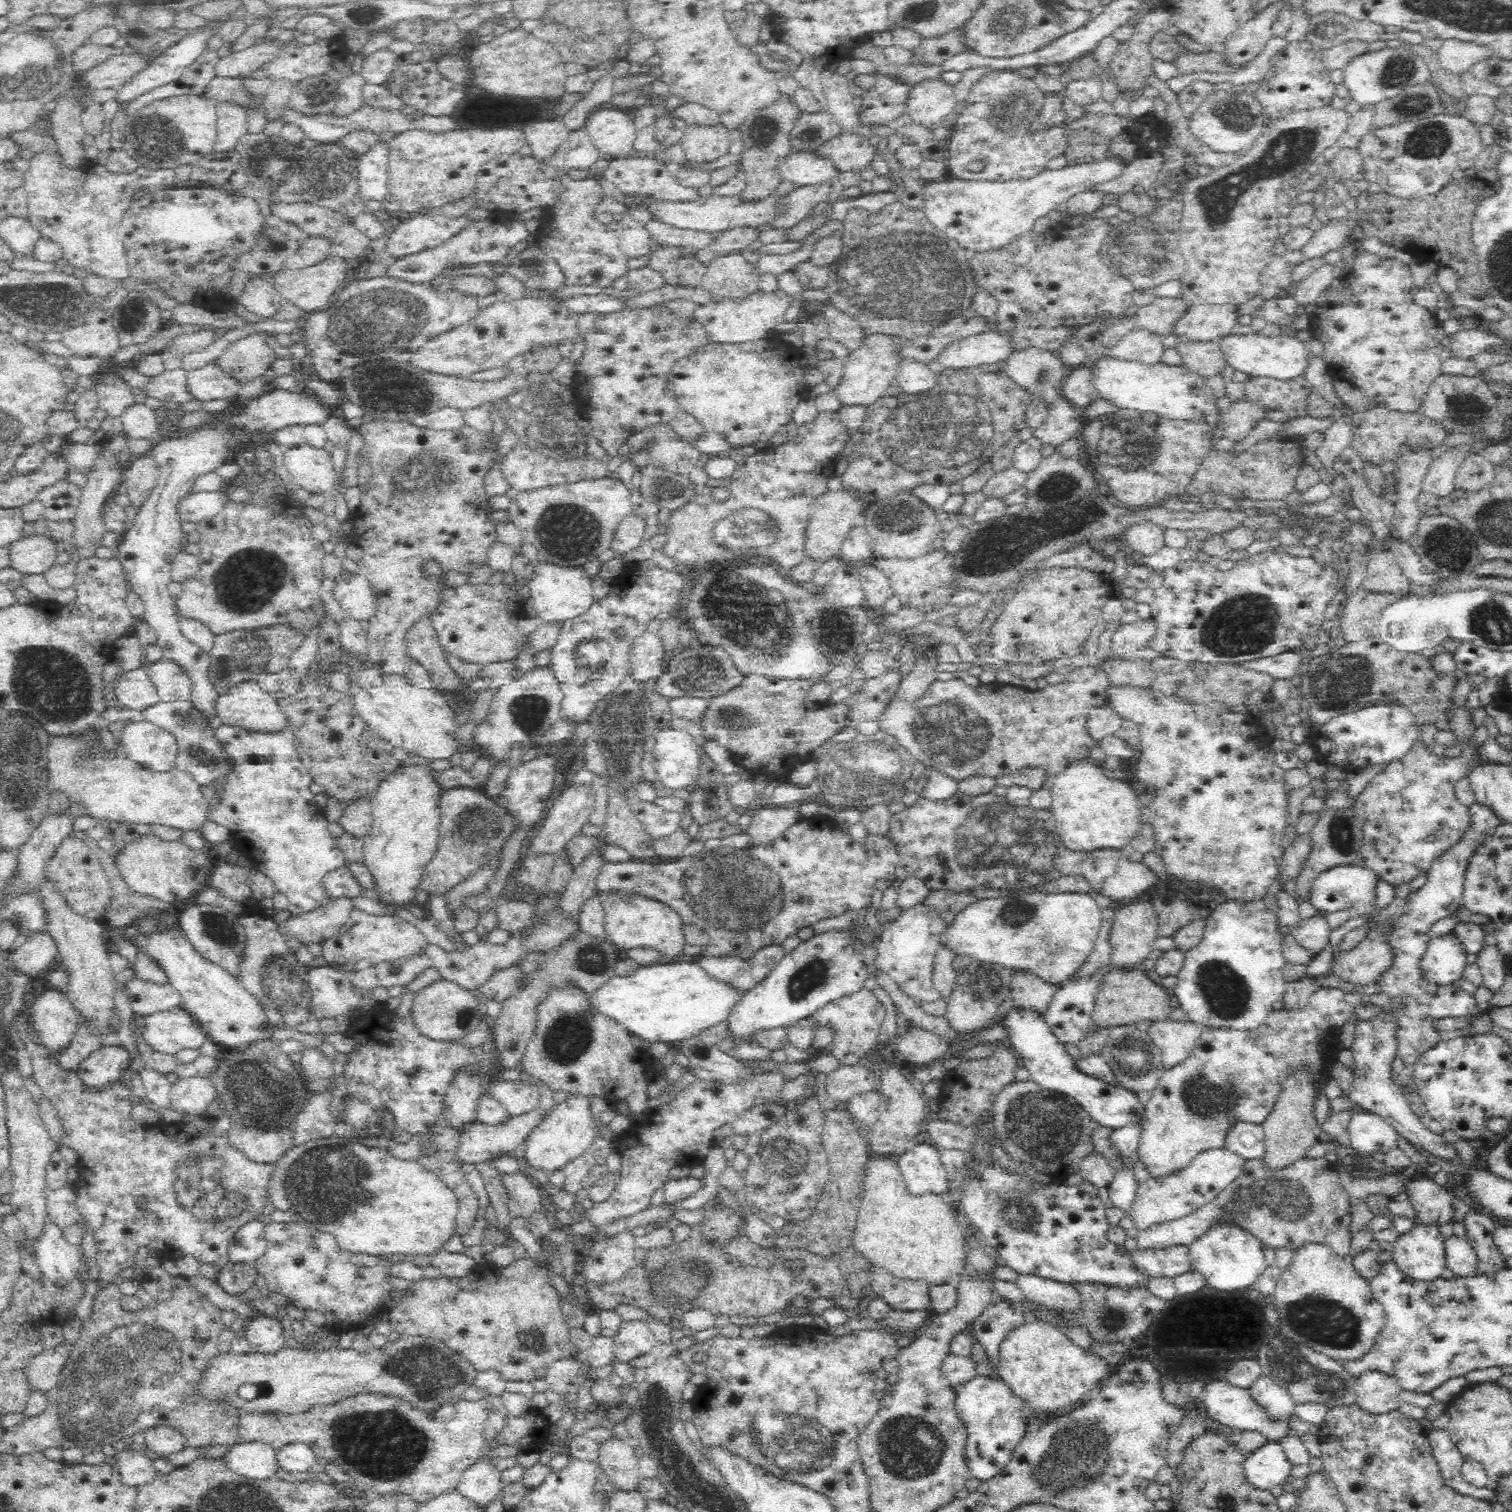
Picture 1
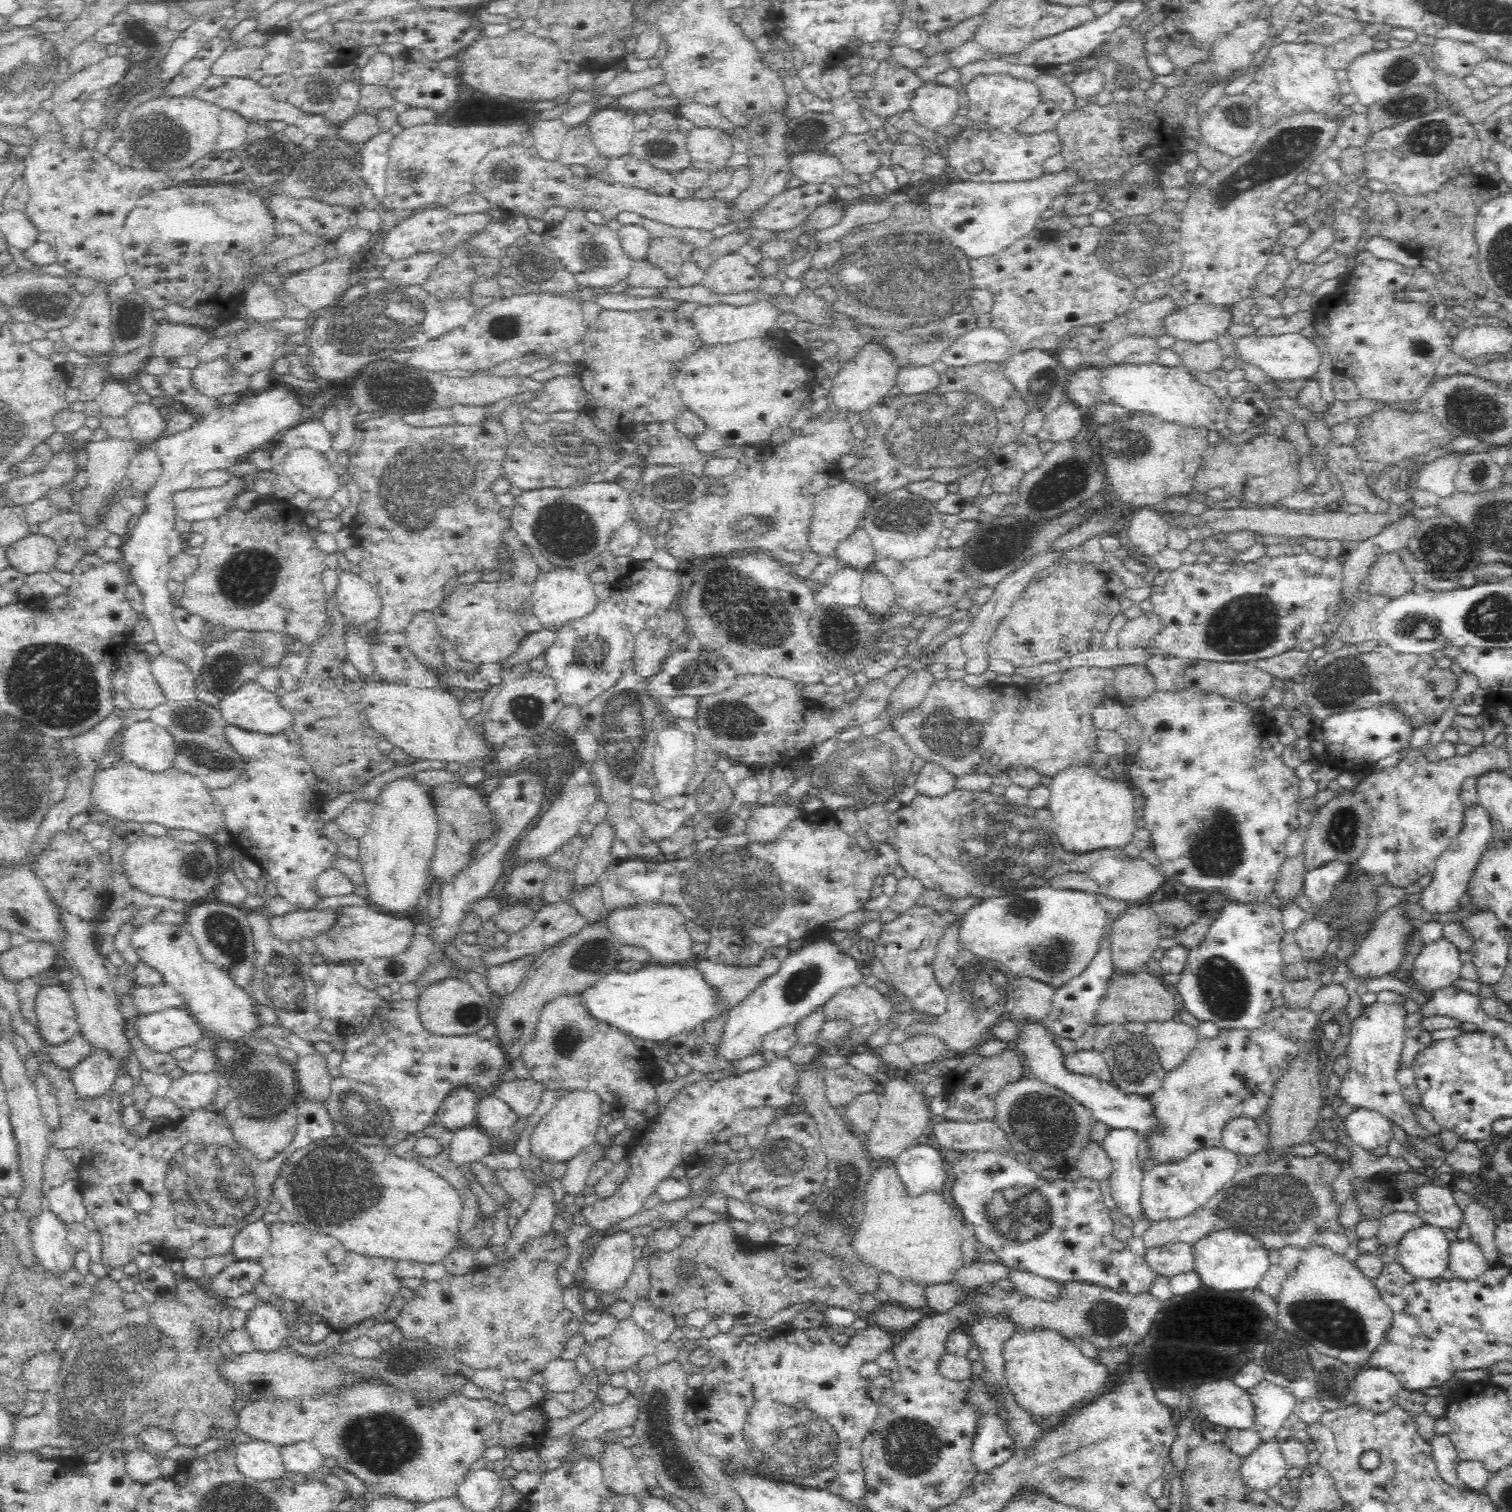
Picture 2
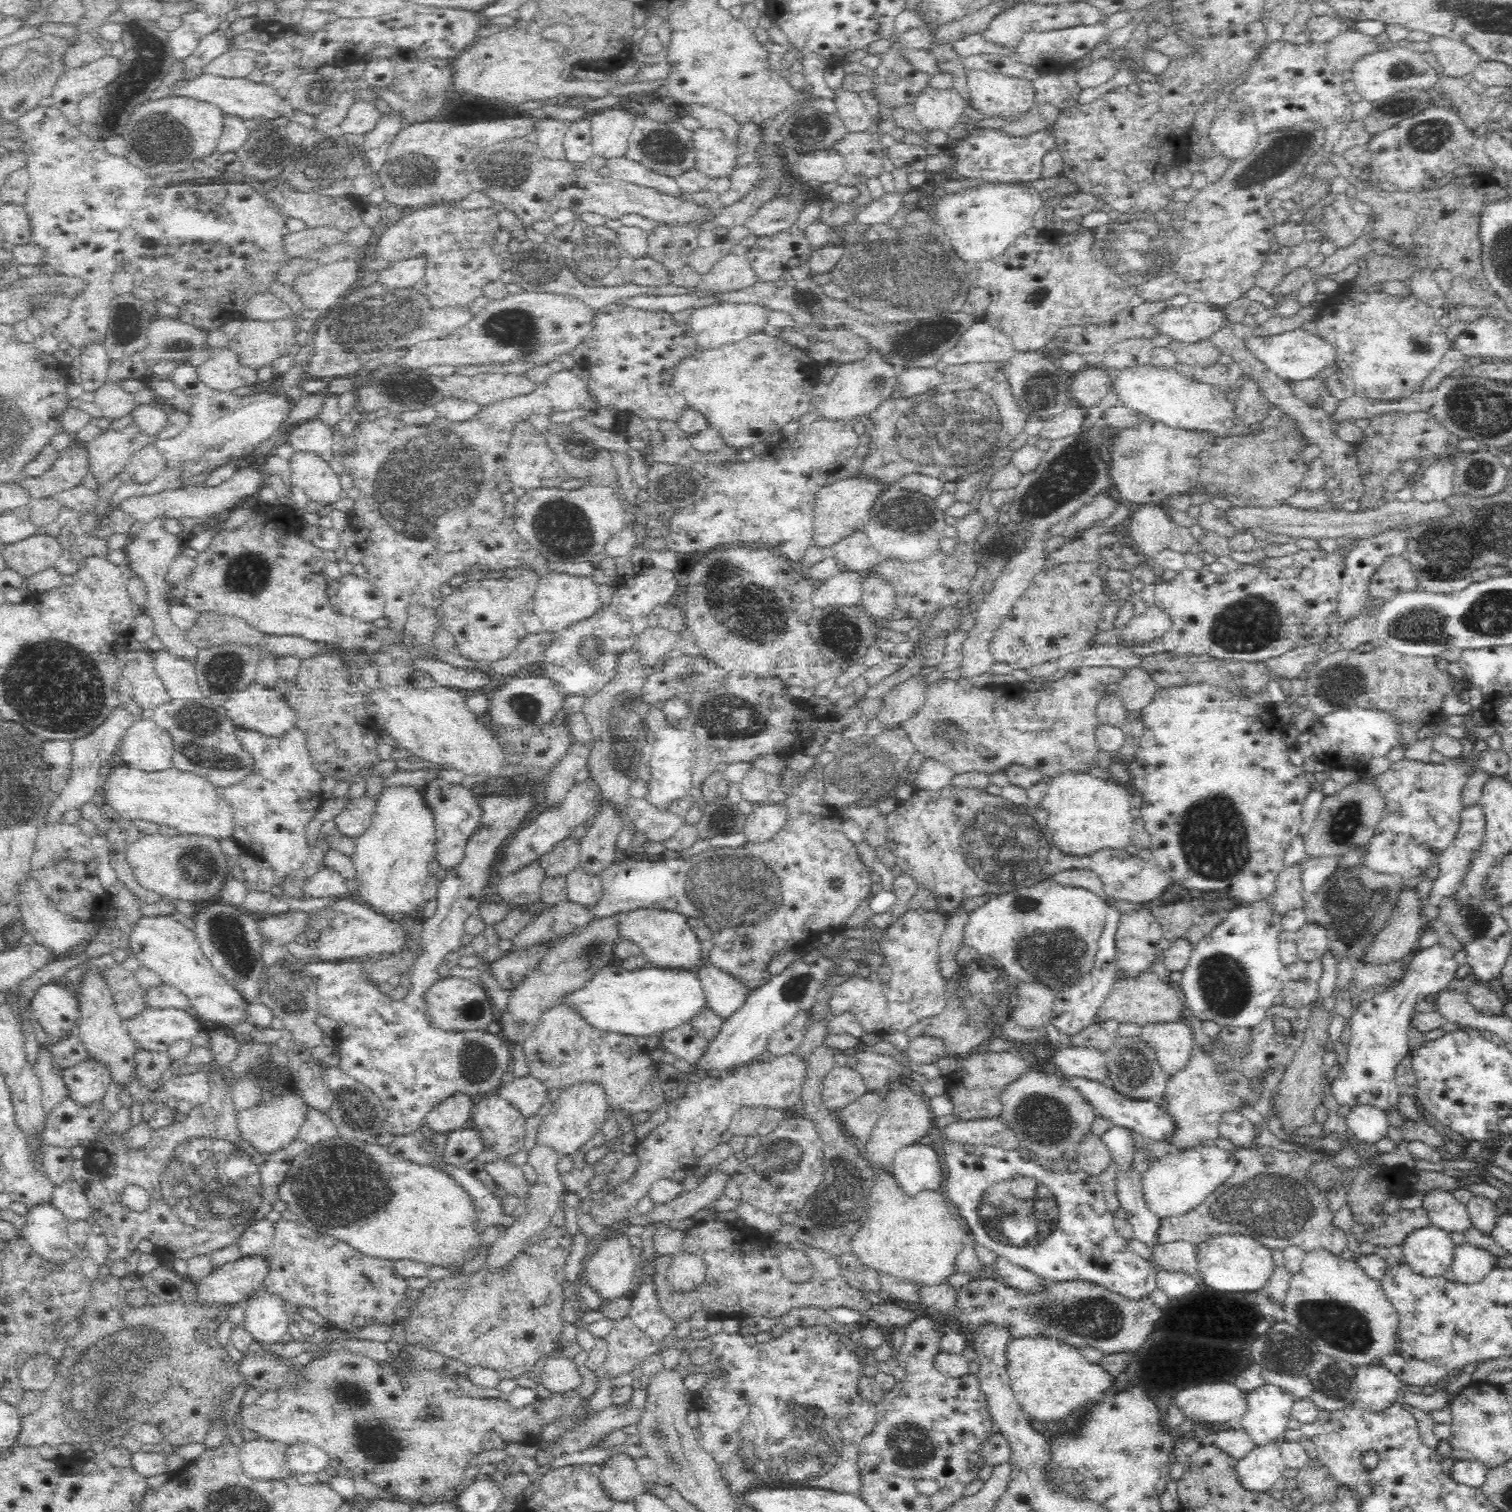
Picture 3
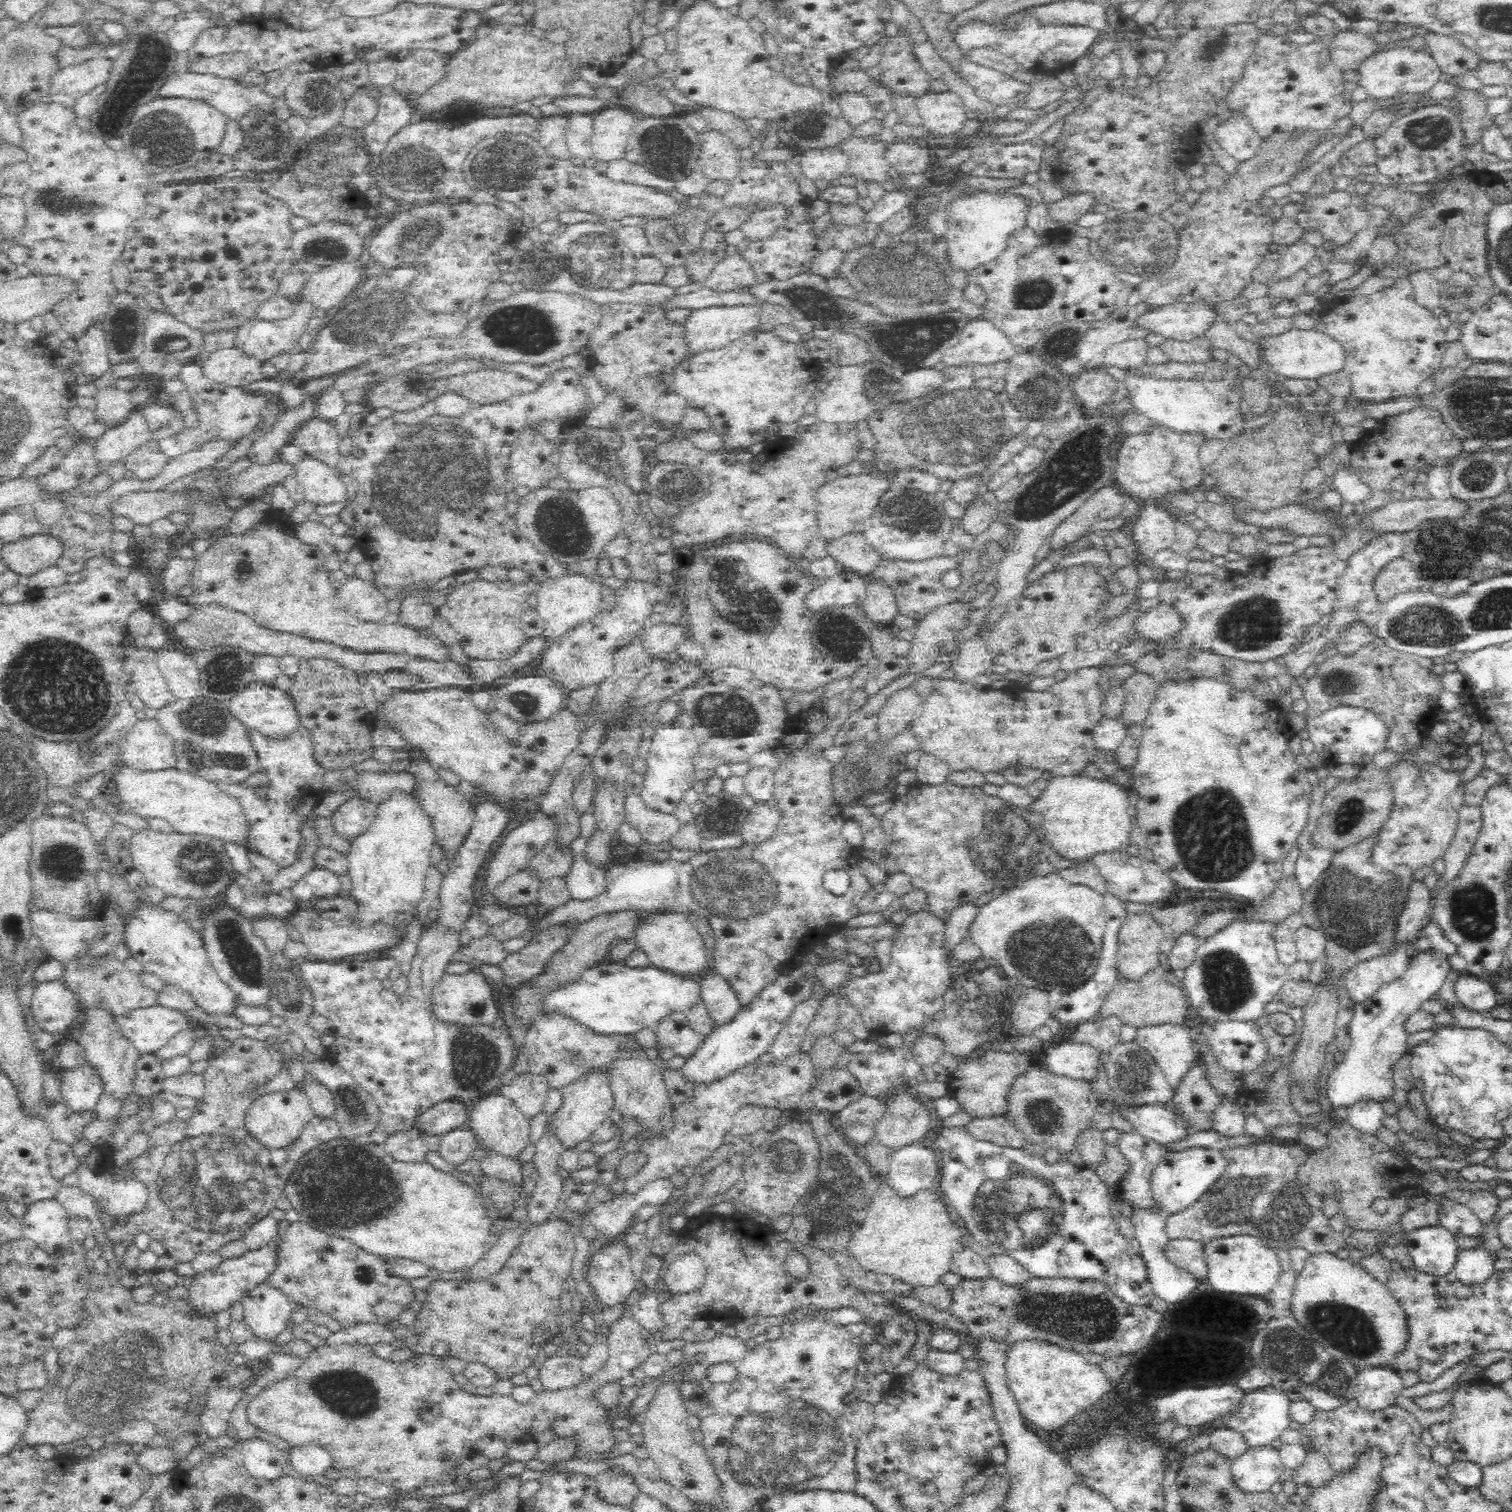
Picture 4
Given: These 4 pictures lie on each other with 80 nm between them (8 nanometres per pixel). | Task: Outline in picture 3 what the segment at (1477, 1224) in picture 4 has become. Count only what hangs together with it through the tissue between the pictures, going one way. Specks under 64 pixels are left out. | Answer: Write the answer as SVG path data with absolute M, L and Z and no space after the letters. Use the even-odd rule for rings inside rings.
M1440 1190L1427 1192L1423 1206L1428 1209L1431 1224L1448 1233L1464 1234L1475 1227L1468 1207L1454 1199L1449 1192Z

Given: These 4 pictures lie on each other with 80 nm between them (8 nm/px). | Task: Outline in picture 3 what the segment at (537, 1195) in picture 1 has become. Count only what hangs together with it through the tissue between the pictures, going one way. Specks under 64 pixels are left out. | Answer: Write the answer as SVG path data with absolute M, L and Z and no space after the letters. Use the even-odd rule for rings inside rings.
M496 1157L490 1162L484 1162L483 1165L486 1173L492 1176L492 1180L497 1184L505 1186L517 1197L528 1197L531 1184L524 1179L520 1166L503 1157Z

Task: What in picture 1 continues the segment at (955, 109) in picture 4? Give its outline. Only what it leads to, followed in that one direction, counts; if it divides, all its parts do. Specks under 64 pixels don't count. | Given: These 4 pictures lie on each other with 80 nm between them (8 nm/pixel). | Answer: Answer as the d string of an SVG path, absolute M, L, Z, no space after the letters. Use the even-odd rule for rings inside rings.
M940 76L918 83L909 94L907 113L916 125L930 128L952 121L957 101L953 87Z

